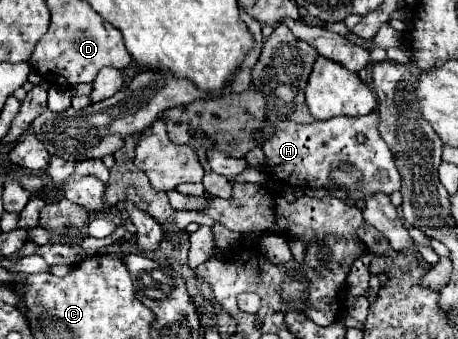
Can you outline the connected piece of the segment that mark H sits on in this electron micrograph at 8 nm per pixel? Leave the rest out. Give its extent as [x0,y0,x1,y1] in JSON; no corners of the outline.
[262,113,400,199]

